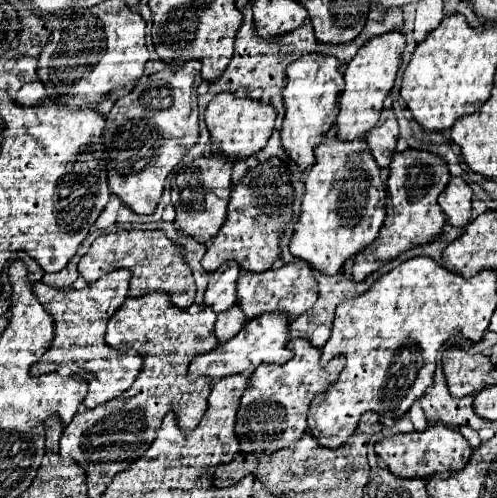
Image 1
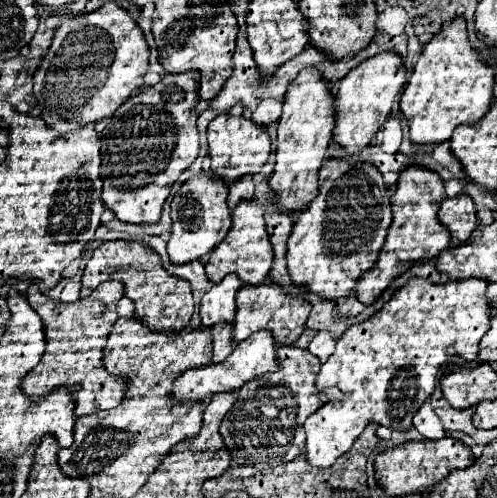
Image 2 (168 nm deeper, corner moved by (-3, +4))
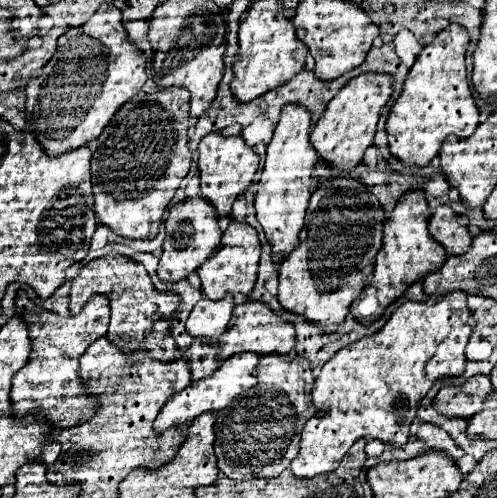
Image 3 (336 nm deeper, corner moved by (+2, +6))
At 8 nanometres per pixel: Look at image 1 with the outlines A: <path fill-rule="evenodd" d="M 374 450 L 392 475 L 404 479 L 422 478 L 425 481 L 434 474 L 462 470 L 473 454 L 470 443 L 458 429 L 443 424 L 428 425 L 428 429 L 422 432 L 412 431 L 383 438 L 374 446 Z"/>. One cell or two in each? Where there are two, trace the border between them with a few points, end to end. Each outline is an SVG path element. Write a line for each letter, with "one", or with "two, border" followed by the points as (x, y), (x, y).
A: one

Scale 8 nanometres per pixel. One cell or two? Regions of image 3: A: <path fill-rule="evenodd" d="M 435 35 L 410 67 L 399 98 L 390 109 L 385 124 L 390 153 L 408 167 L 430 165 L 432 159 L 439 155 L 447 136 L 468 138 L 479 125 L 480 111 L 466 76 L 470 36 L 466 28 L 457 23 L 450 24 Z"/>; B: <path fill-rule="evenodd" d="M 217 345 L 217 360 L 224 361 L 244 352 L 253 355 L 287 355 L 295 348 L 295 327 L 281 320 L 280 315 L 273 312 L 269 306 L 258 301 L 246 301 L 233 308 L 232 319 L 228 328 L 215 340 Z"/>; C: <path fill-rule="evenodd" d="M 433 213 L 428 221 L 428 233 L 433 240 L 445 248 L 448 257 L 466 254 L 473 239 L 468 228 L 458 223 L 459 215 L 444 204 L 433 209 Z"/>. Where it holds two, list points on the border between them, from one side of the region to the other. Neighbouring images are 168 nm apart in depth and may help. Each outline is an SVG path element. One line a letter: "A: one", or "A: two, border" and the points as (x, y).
A: one
B: one
C: one

